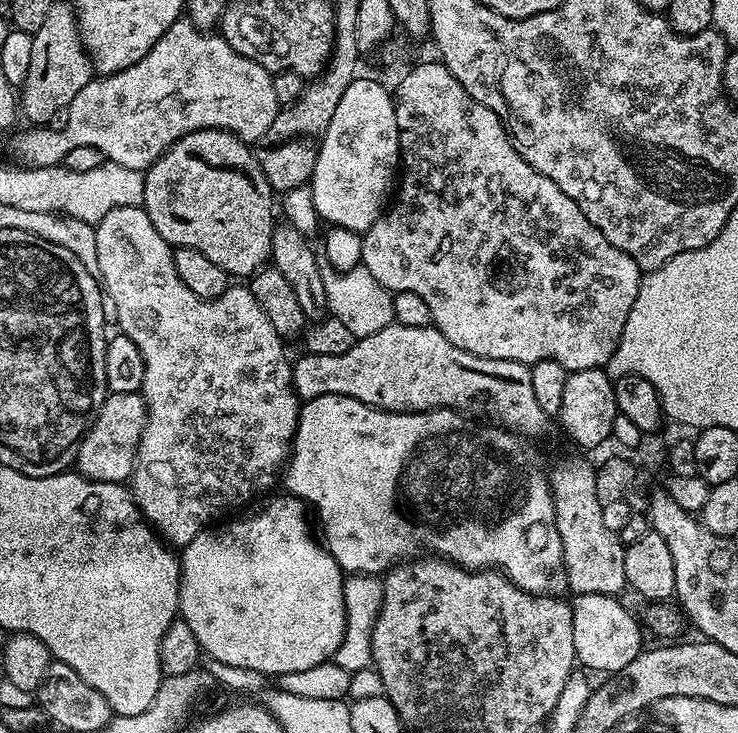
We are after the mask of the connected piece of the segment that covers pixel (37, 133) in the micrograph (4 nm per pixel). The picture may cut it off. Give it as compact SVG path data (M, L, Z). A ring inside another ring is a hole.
M181 18L173 22L170 30L166 30L166 34L162 34L162 38L158 38L158 42L154 42L154 46L146 54L146 58L134 62L134 66L130 66L121 72L109 72L107 74L97 75L89 84L82 86L82 90L78 90L78 98L74 98L74 102L70 102L70 106L68 107L70 110L70 118L67 121L65 129L55 132L47 126L28 126L25 127L25 132L13 131L11 133L11 135L13 134L12 152L17 156L13 157L24 166L55 168L66 158L66 154L70 154L70 150L74 150L77 146L94 146L104 156L105 161L117 164L118 166L126 166L130 170L144 172L171 144L178 142L183 136L190 134L194 130L221 128L227 132L232 132L240 140L247 140L249 142L255 142L257 140L256 142L260 142L263 141L266 130L270 130L274 118L279 114L282 107L274 94L274 82L272 78L273 73L266 71L257 60L251 60L242 54L238 54L238 50L234 50L234 46L226 43L223 36L217 34L215 31L202 29L187 18Z

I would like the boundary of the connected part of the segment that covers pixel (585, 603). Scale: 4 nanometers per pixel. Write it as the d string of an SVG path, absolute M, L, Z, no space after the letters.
M602 594L575 595L571 601L576 659L587 671L620 672L643 649L641 623L621 602L615 596Z

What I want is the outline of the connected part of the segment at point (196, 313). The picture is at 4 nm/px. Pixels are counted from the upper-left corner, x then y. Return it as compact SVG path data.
M122 206L110 210L110 214L106 214L106 218L102 218L100 223L95 225L95 230L98 242L99 279L102 281L103 291L110 301L111 311L112 308L116 311L116 320L120 323L119 331L128 336L130 342L134 342L134 346L138 346L144 363L142 395L144 404L148 407L148 421L136 451L136 463L132 466L130 491L132 497L136 499L136 505L140 507L140 513L153 529L169 545L183 546L189 544L205 528L213 527L221 518L232 514L227 512L251 505L253 503L251 500L259 492L267 493L269 491L267 488L275 480L277 483L278 477L283 473L292 455L292 439L296 436L296 423L300 417L302 403L292 385L293 361L288 360L288 352L284 349L285 337L280 336L278 330L274 330L270 318L266 318L262 306L258 306L258 301L254 299L254 294L250 294L247 286L240 286L240 288L229 286L218 298L203 300L198 298L198 294L194 294L194 290L190 290L190 286L186 286L186 282L182 282L182 278L178 278L178 270L174 270L173 249L164 241L162 234L154 230L154 222L150 222L143 207Z

